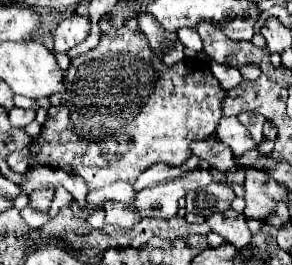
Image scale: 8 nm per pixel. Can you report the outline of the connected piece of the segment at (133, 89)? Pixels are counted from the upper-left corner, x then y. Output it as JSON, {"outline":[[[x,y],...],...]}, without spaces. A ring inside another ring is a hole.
{"outline":[[[130,28],[106,32],[96,48],[74,58],[64,74],[64,84],[64,92],[50,96],[46,122],[40,136],[34,138],[34,142],[42,146],[42,152],[30,158],[30,166],[42,164],[78,174],[84,178],[88,190],[108,186],[116,180],[134,184],[146,168],[158,162],[172,166],[184,164],[190,158],[190,142],[216,132],[222,116],[222,102],[226,98],[226,92],[220,88],[206,62],[200,58],[186,58],[184,62],[166,66],[152,54],[148,38]]]}

